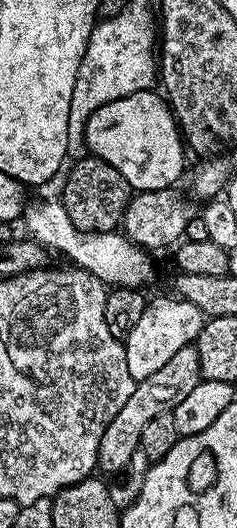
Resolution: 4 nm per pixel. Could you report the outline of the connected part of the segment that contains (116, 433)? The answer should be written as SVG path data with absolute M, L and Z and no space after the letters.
M193 345L181 349L171 360L165 361L165 365L161 365L161 369L157 369L157 373L138 380L129 401L125 401L125 405L121 405L121 413L117 413L117 417L113 417L113 421L109 421L105 433L101 433L98 470L100 472L102 470L111 471L110 473L124 471L129 463L129 457L133 457L133 453L139 450L141 429L145 429L145 425L149 425L149 421L153 421L153 417L157 417L162 411L185 401L185 397L190 391L197 389L200 381L197 349Z

